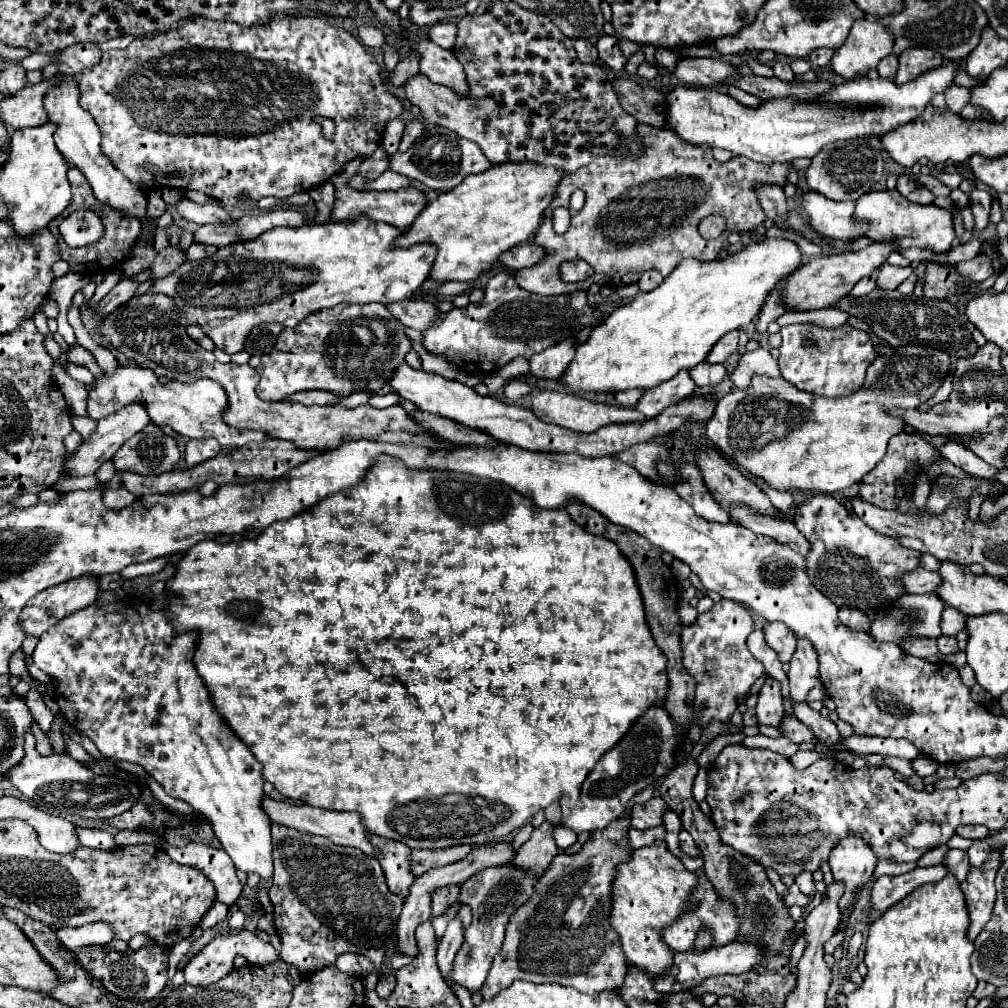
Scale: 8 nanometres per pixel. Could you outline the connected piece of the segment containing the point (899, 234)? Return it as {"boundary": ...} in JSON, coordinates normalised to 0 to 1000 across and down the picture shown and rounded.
{"boundary":[[[890,188],[888,189],[864,189],[852,195],[848,203],[848,217],[858,219],[862,223],[858,235],[864,239],[892,239],[892,245],[916,245],[924,247],[926,251],[938,251],[945,245],[947,229],[943,211],[939,207],[934,207],[930,203],[912,203],[904,201],[900,195],[896,195]]]}

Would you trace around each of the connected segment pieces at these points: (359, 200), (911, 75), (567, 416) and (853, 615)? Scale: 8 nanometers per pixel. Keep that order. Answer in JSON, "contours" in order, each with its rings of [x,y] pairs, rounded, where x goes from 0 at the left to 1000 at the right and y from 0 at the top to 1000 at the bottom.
{"contours":[[[[352,158],[346,160],[342,164],[342,168],[332,174],[328,178],[328,182],[332,184],[332,205],[330,205],[330,219],[340,219],[340,217],[348,217],[354,213],[364,213],[370,219],[382,219],[386,223],[392,223],[396,227],[404,227],[412,215],[422,207],[424,203],[424,195],[420,189],[416,189],[414,186],[404,186],[404,188],[396,188],[396,189],[352,189],[344,186],[344,178],[350,176],[356,168],[360,158]]],[[[900,49],[900,53],[892,55],[892,70],[888,82],[896,84],[934,64],[936,64],[936,57],[932,57],[932,53],[924,49]]],[[[559,388],[531,390],[529,410],[541,420],[549,420],[549,422],[555,422],[555,424],[561,424],[566,428],[574,428],[574,430],[588,430],[588,428],[596,426],[598,422],[604,422],[610,418],[638,418],[638,412],[632,406],[604,402],[604,400],[596,400],[582,392],[570,392],[570,390],[559,390]]],[[[834,602],[832,604],[832,614],[834,614],[834,618],[838,618],[844,624],[860,626],[860,620],[862,620],[862,612],[848,602]]]]}

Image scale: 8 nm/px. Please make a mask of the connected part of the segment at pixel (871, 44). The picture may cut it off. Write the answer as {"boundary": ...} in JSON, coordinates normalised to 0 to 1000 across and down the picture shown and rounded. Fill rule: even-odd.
{"boundary":[[[856,19],[844,27],[840,41],[828,51],[824,68],[832,76],[844,80],[858,76],[860,68],[868,68],[880,55],[884,55],[884,37],[880,37],[880,29],[870,21]]]}

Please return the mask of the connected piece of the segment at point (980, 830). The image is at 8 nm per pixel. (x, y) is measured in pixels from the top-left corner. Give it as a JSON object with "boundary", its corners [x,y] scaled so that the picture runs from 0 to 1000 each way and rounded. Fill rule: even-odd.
{"boundary":[[[953,818],[947,826],[957,832],[977,832],[981,828],[981,822],[975,818]]]}

